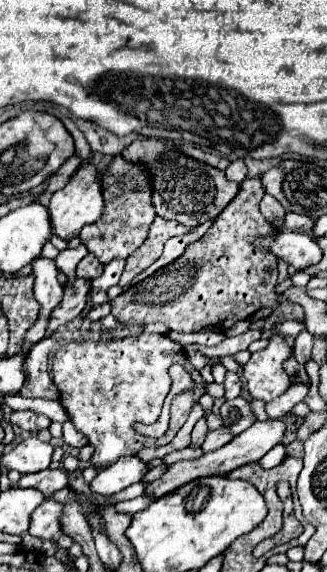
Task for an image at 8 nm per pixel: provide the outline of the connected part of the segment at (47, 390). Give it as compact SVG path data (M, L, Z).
M56 336L44 338L36 346L32 346L32 350L28 352L28 358L24 358L26 380L20 390L24 398L56 400L60 396L54 382L48 378L48 356L50 356L50 350L56 346L56 342L58 342Z

